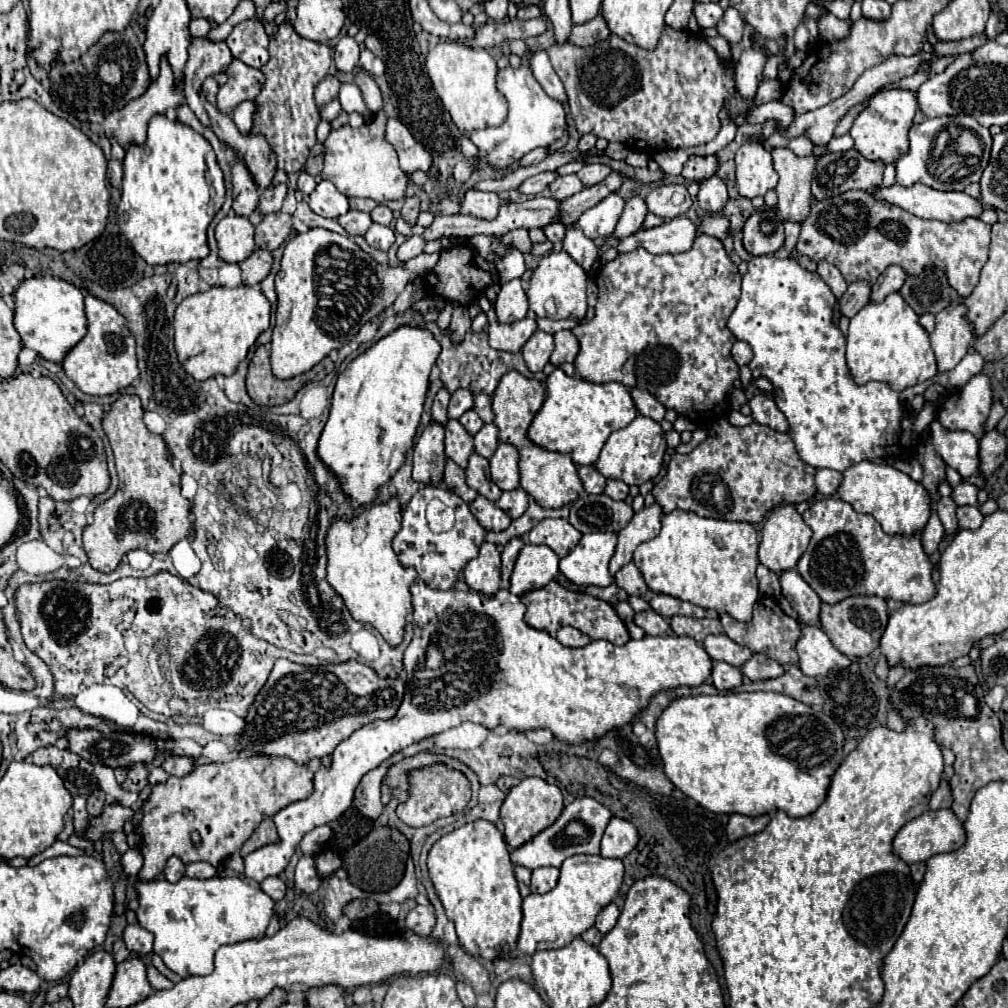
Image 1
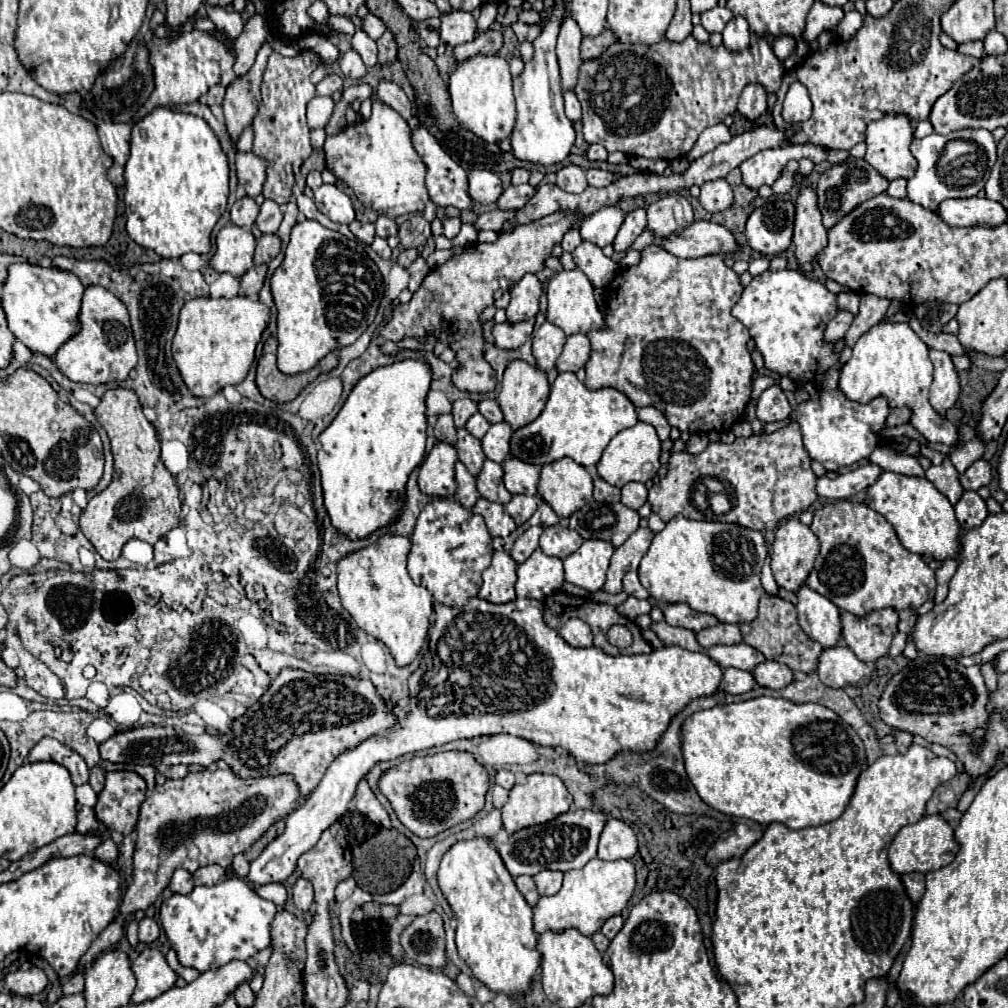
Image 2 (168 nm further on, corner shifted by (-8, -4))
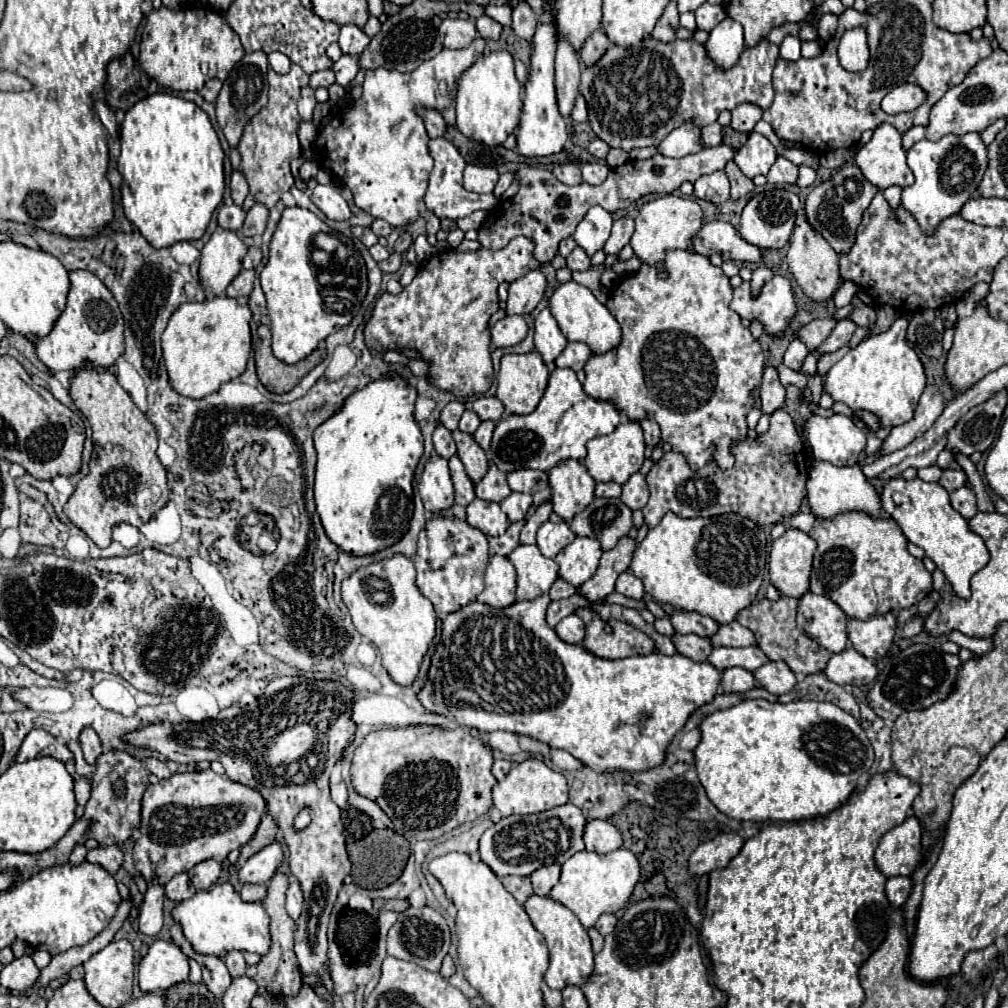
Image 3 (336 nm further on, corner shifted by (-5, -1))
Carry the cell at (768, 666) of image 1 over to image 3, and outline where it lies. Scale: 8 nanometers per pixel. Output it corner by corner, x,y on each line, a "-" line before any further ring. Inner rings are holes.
768,661
766,665
754,671
754,677
760,681
760,685
766,691
774,695
788,693
792,691
792,687
796,687
796,677
784,661

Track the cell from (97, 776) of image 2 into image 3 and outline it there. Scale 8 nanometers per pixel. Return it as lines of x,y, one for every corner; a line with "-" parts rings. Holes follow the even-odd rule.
84,727
82,729
82,733
80,733
80,745
82,745
82,751
84,751
84,759
94,765
96,759
98,759
98,755
102,753
102,745
100,745
98,733
92,727

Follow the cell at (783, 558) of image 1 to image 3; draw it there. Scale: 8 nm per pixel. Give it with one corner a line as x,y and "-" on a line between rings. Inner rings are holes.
788,529
772,543
770,581
782,597
800,599
808,591
816,541
800,529

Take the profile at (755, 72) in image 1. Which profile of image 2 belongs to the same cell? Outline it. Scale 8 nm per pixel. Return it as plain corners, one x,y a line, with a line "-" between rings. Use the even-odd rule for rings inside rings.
747,84
739,96
737,110
749,120
759,118
767,110
767,90
759,84

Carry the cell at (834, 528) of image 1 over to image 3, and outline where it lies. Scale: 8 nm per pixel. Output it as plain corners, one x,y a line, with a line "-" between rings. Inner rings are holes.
860,511
842,513
828,521
818,519
810,537
818,543
810,591
832,599
852,619
870,619
889,611
908,609
920,603
932,589
932,575
920,559
908,553
908,539
894,519
872,519
-
877,577
886,578
889,582
881,599
876,597
872,587
872,581

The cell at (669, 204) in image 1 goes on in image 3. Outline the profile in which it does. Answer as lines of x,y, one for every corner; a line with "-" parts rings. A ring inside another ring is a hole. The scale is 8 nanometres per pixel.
662,195
646,203
634,221
636,221
636,231
630,239
634,255
642,263
652,263
652,267
660,271
660,277
666,279
668,277
668,271
664,267
666,253
672,249
692,251
692,239
696,237
696,231
700,231
702,227
702,207
694,199
678,195

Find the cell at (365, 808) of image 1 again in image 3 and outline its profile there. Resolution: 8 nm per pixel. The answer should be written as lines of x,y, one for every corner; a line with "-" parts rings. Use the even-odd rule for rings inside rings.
336,783
330,787
330,795
332,795
332,801
338,805
338,807
346,807
348,805
348,793
346,793
346,785
344,783

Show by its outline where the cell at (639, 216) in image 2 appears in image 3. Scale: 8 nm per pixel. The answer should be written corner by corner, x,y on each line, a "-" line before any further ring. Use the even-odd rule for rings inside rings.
622,217
622,219
614,221
614,225
612,225
612,235
608,237
608,241
606,241
606,245
604,245
604,253
606,253
606,255
618,255
620,249
630,243
632,233
634,233
634,219

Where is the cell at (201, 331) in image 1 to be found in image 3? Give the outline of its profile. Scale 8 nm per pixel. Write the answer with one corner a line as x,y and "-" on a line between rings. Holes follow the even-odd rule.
218,295
202,303
182,303
170,317
162,333
162,355
170,385
176,393
202,399
216,393
222,383
240,377
250,357
250,319
248,305
238,305
236,299

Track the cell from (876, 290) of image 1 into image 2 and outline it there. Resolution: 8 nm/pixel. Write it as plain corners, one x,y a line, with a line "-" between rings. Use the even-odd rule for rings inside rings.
863,294
861,296
861,308
859,308
859,314
855,316
855,322
851,324
849,332
845,334
845,342
847,346
855,346
857,338
861,334
865,334
873,324
881,322
887,314
887,308
889,308
891,300
889,298
879,298
875,294

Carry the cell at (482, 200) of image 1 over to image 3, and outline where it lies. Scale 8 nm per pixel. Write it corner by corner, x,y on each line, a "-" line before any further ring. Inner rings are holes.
466,165
464,169
464,187
474,193
492,193
498,181
496,167
476,167

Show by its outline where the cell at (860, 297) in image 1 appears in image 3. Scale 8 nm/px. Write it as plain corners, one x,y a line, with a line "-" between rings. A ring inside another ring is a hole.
812,319
810,323
802,325
796,331
796,337
808,347
808,351
812,351
832,333
834,325
836,325
836,321
832,321
832,319

